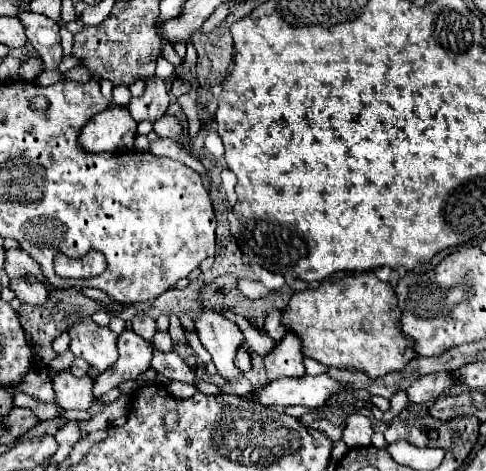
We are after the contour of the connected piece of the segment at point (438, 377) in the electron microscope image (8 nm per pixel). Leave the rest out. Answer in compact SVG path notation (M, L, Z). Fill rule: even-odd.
M442 370L436 374L422 376L406 392L408 392L410 404L424 404L428 400L438 398L440 394L444 394L444 390L450 390L450 388L462 388L462 382L450 382L450 372Z

